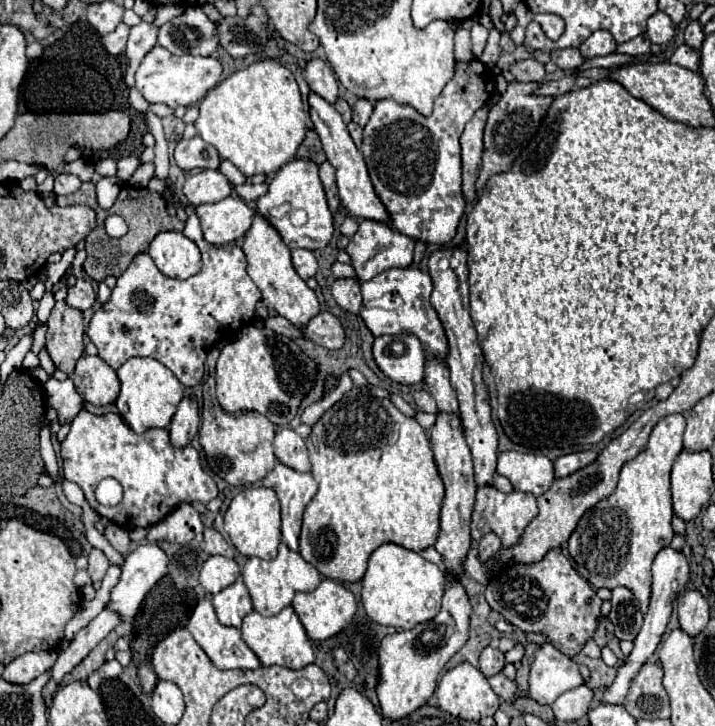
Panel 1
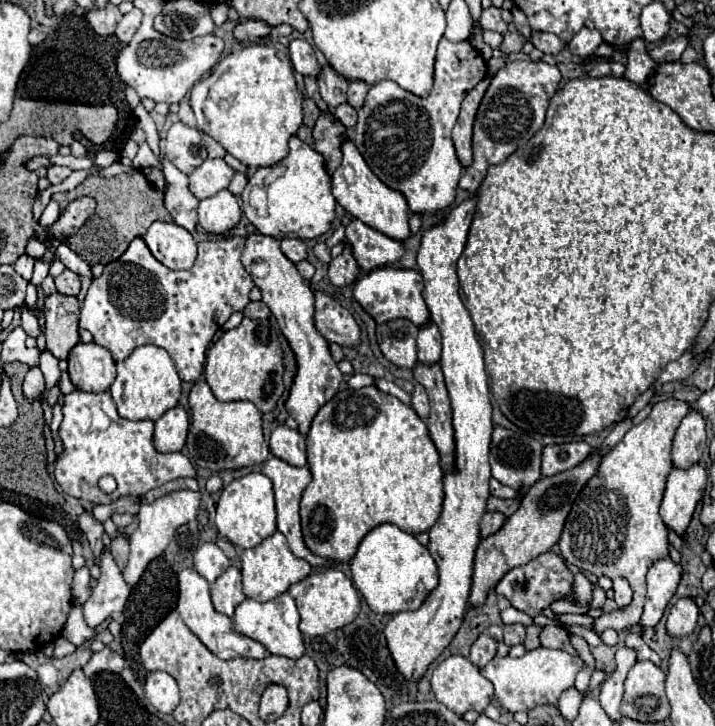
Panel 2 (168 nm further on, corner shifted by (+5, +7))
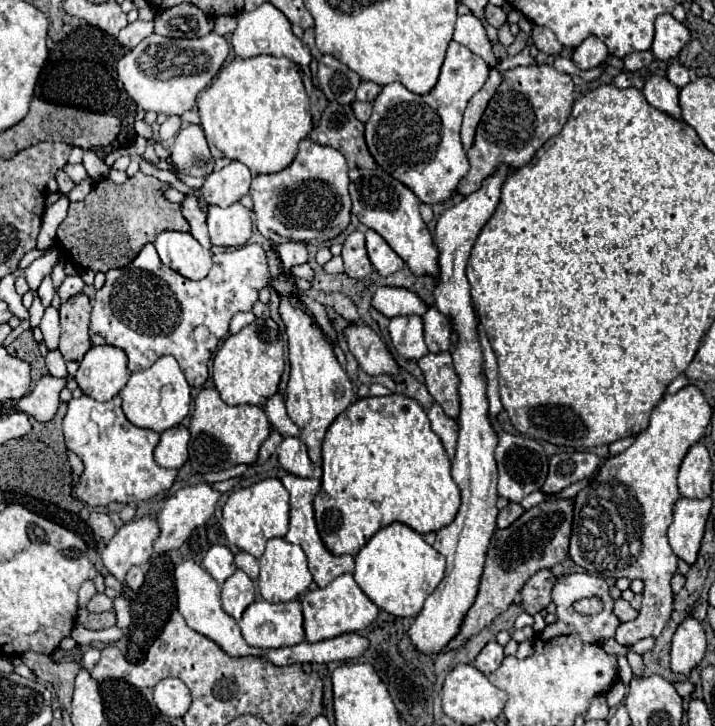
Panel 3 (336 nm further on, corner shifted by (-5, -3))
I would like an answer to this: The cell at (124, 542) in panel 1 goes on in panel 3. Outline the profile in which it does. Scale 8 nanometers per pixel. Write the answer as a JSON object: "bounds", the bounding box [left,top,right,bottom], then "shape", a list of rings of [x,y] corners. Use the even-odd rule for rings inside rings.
{"bounds":[126,566,144,592],"shape":[[[132,566],[126,574],[126,586],[136,592],[142,586],[142,582],[144,582],[144,570],[140,566]]]}

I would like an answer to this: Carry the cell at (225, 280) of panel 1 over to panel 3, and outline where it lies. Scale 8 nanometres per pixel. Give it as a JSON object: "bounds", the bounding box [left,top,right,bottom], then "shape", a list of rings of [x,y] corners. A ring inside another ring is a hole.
{"bounds":[90,244,268,388],"shape":[[[146,244],[128,266],[106,272],[106,282],[94,296],[90,332],[122,348],[132,372],[146,370],[160,356],[172,354],[188,384],[200,388],[208,378],[208,360],[228,334],[230,318],[240,310],[252,310],[260,288],[268,282],[266,254],[258,244],[214,254],[208,276],[198,282],[162,266],[154,244]]]}

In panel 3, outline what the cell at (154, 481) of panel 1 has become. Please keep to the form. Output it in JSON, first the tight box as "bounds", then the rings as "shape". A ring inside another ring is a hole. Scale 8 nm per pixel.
{"bounds":[62,396,176,506],"shape":[[[90,396],[72,398],[62,420],[62,432],[68,450],[72,450],[84,462],[84,474],[76,486],[76,494],[90,506],[150,500],[156,494],[168,490],[174,482],[176,472],[160,468],[152,456],[160,434],[128,422],[120,396],[114,396],[108,402],[98,402]]]}

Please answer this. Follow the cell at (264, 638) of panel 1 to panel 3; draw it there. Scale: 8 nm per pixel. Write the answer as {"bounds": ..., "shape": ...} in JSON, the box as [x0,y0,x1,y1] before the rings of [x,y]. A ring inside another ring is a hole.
{"bounds":[238,600,304,650],"shape":[[[256,600],[244,610],[242,618],[238,620],[238,626],[242,630],[244,640],[250,646],[270,650],[270,648],[284,648],[284,646],[300,644],[304,640],[302,622],[304,622],[304,618],[302,618],[302,608],[300,608],[298,600],[290,600],[284,604],[272,604],[266,600]]]}

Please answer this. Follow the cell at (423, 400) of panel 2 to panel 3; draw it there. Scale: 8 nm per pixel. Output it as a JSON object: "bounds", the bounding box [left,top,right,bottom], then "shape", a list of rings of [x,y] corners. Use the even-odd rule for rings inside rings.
{"bounds":[428,404,458,458],"shape":[[[434,404],[428,410],[428,418],[432,422],[432,430],[440,436],[448,456],[454,458],[454,448],[456,448],[456,438],[458,438],[458,422],[454,418],[446,416],[440,404]]]}

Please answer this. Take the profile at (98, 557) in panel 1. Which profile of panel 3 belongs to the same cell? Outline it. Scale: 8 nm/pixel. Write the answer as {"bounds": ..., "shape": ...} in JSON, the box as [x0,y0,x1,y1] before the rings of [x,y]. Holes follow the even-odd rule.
{"bounds":[88,512,116,542],"shape":[[[92,512],[90,518],[88,518],[88,524],[90,524],[90,528],[94,530],[96,536],[104,538],[104,542],[110,542],[110,538],[116,534],[112,520],[104,512]]]}

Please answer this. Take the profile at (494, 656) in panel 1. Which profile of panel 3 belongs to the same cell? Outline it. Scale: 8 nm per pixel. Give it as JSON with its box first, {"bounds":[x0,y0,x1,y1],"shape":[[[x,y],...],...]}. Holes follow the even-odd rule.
{"bounds":[474,640,504,676],"shape":[[[492,640],[492,642],[488,642],[488,644],[482,648],[482,652],[476,656],[474,666],[476,666],[480,672],[484,672],[486,676],[490,676],[490,674],[500,666],[502,658],[504,658],[504,648],[502,648],[496,640]]]}

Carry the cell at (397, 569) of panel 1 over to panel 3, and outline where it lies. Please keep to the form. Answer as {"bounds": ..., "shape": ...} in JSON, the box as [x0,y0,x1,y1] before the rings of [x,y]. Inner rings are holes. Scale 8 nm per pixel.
{"bounds":[354,522,446,616],"shape":[[[402,522],[388,524],[380,528],[354,556],[356,570],[354,580],[362,586],[362,592],[388,614],[394,616],[416,616],[424,600],[434,592],[438,582],[442,580],[446,560],[438,550],[424,542],[422,534],[412,530]]]}

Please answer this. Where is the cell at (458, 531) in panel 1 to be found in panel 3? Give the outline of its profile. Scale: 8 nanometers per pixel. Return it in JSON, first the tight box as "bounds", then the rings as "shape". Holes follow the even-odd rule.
{"bounds":[418,352,458,418],"shape":[[[428,352],[418,360],[418,366],[422,368],[426,376],[426,386],[432,398],[444,408],[444,412],[452,418],[458,418],[458,374],[454,370],[454,362],[450,352]]]}

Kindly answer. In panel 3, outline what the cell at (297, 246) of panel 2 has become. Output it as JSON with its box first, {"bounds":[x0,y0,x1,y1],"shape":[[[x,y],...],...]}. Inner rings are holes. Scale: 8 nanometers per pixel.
{"bounds":[276,242,308,270],"shape":[[[284,242],[284,244],[278,244],[276,250],[280,252],[280,260],[286,270],[290,270],[296,264],[304,264],[308,260],[308,252],[302,242]]]}

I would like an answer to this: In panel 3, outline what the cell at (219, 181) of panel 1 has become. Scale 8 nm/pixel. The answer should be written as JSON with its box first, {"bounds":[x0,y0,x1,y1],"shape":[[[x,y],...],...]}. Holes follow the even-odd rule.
{"bounds":[202,160,250,208],"shape":[[[232,160],[222,170],[212,172],[202,186],[204,200],[210,206],[222,208],[238,202],[242,196],[248,194],[248,190],[250,190],[250,170],[238,160]]]}

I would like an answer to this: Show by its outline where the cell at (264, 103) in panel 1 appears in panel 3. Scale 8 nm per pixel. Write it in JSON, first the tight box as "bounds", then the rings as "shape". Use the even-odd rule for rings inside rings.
{"bounds":[196,56,312,174],"shape":[[[254,56],[248,60],[234,58],[228,66],[224,66],[218,72],[216,80],[202,94],[198,94],[196,104],[206,140],[212,142],[226,158],[244,162],[252,174],[270,174],[286,168],[294,160],[294,154],[298,152],[298,142],[306,138],[312,130],[308,96],[298,68],[288,58],[276,56]]]}

